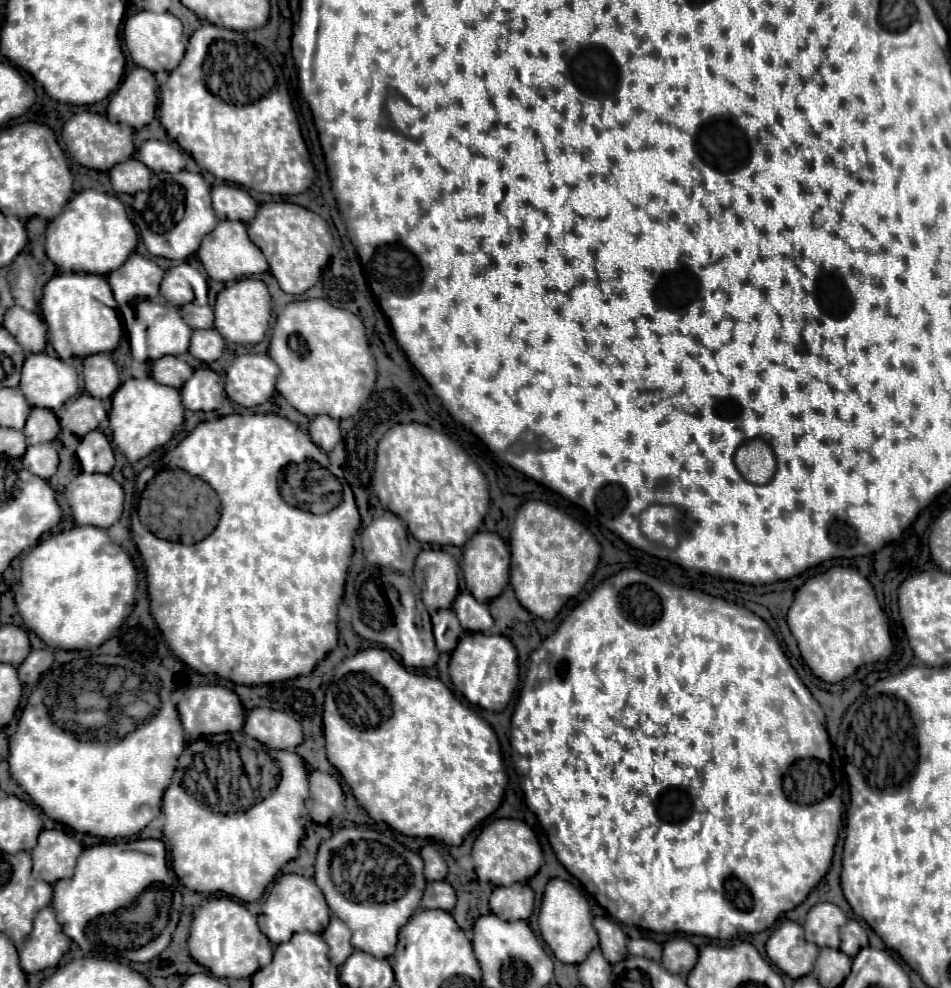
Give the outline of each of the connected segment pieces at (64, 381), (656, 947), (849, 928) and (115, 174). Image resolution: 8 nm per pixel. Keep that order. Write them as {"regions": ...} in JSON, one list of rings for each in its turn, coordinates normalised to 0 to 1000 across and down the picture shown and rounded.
{"regions":[[[[32,357],[23,371],[21,394],[34,412],[61,414],[82,396],[82,378],[76,369],[48,357]]],[[[679,948],[662,950],[660,952],[660,965],[662,967],[673,967],[673,969],[679,969],[679,971],[686,971],[686,973],[694,973],[696,956],[686,952],[686,950],[679,950]]],[[[892,932],[883,940],[883,963],[887,963],[892,969],[898,969],[911,956],[913,956],[911,942],[900,932]]],[[[135,161],[130,165],[124,165],[120,171],[116,171],[116,185],[122,195],[145,195],[149,191],[158,189],[160,173],[154,171],[145,161]]]]}

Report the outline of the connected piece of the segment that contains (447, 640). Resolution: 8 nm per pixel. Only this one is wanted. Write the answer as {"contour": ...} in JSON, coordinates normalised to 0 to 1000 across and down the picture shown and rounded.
{"contour":[[[475,616],[454,618],[454,633],[456,633],[456,645],[458,645],[461,659],[473,661],[479,655],[484,643],[488,641],[486,635],[482,633],[477,618]]]}

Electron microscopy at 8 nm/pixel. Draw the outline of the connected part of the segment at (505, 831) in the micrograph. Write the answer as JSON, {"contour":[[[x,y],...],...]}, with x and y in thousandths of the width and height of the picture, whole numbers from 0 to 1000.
{"contour":[[[522,829],[517,831],[496,855],[496,871],[503,890],[524,896],[538,896],[555,892],[570,876],[570,861],[562,841],[545,829]]]}

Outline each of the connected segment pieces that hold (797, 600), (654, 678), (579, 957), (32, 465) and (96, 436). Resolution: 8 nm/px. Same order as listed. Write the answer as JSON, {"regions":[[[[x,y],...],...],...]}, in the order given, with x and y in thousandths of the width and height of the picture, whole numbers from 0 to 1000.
{"regions":[[[[873,574],[869,580],[852,584],[839,598],[829,616],[826,631],[839,649],[839,657],[858,685],[881,691],[909,671],[921,671],[938,659],[932,622],[923,612],[913,586],[898,574]]],[[[660,576],[632,589],[607,611],[587,637],[559,659],[551,695],[538,724],[536,754],[553,815],[564,823],[568,835],[576,843],[576,851],[587,871],[610,892],[617,904],[627,908],[641,928],[690,944],[717,942],[766,952],[812,938],[822,924],[839,918],[869,886],[885,831],[885,809],[871,807],[875,801],[883,805],[873,782],[874,759],[882,743],[882,734],[877,736],[879,744],[875,744],[869,734],[866,718],[829,671],[812,637],[797,622],[757,604],[712,593],[671,576]]],[[[578,890],[570,908],[566,936],[568,936],[570,950],[583,963],[585,971],[589,971],[591,975],[608,977],[616,971],[616,967],[625,959],[629,959],[629,946],[627,940],[623,938],[623,931],[624,927],[616,908],[601,894],[593,890]]],[[[55,448],[32,450],[23,463],[23,471],[44,485],[53,485],[61,473],[61,459]]],[[[95,436],[86,442],[80,461],[88,479],[116,479],[120,473],[120,456],[107,436]]]]}

